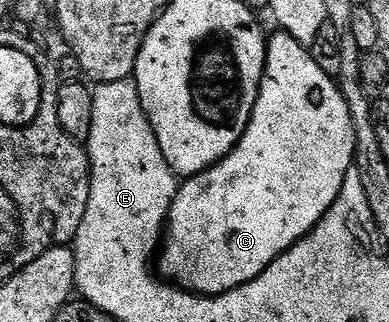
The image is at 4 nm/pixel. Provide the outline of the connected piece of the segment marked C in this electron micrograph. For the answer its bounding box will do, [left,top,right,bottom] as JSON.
[156,33,355,296]

